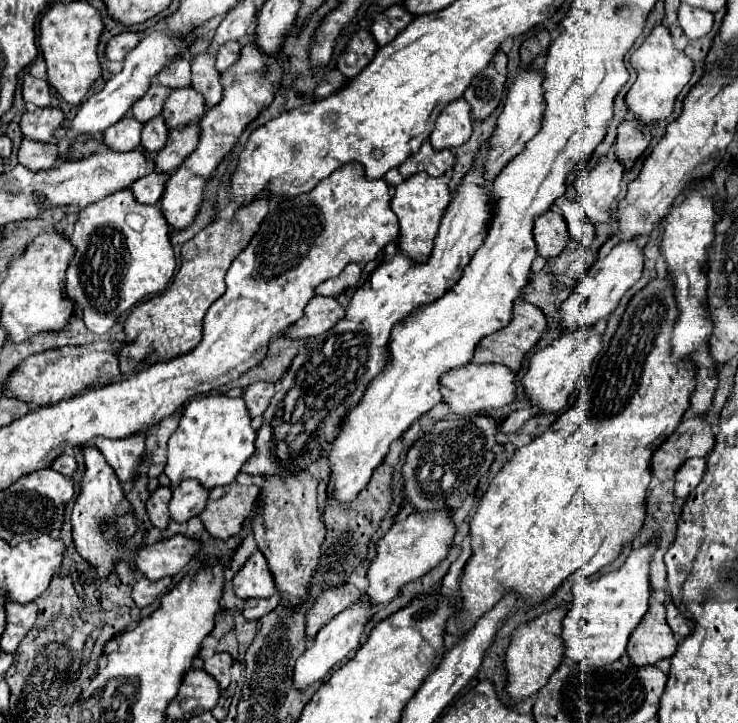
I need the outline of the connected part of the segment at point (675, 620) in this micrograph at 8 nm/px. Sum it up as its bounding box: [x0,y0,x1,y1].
[666,599,694,639]

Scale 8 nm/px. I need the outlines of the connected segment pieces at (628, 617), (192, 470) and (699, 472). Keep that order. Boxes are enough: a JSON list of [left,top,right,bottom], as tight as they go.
[[562,541,658,667],[164,395,256,489],[674,459,706,499]]

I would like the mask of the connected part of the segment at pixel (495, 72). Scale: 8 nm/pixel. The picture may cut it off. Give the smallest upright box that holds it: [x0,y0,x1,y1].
[464,49,506,121]

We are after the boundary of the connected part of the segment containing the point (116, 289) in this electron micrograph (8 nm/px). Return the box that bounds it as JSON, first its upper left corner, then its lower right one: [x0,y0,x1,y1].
[66,171,176,333]

